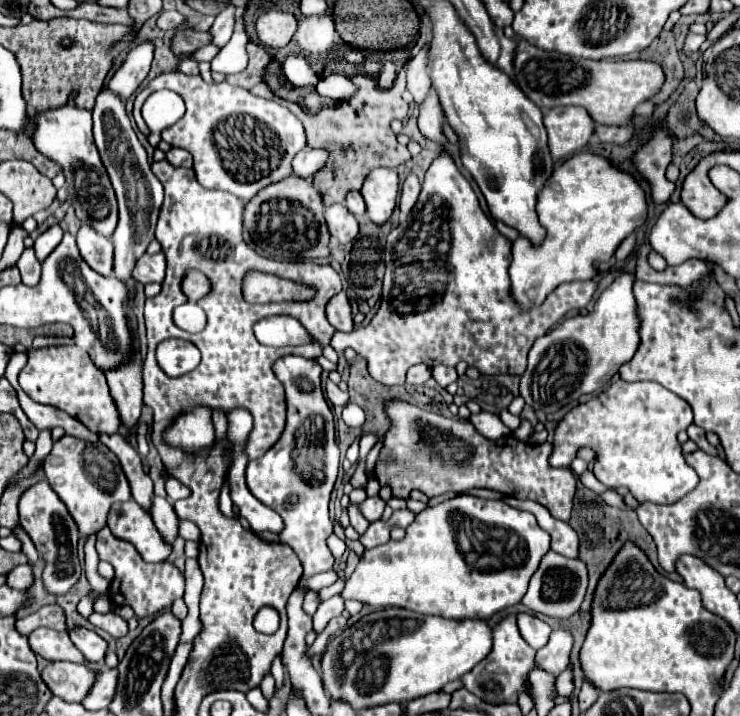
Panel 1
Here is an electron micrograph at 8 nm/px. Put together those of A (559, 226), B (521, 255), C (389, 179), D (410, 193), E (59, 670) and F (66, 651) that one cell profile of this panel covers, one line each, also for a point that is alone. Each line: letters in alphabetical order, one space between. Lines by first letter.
A B
C
D
E
F

